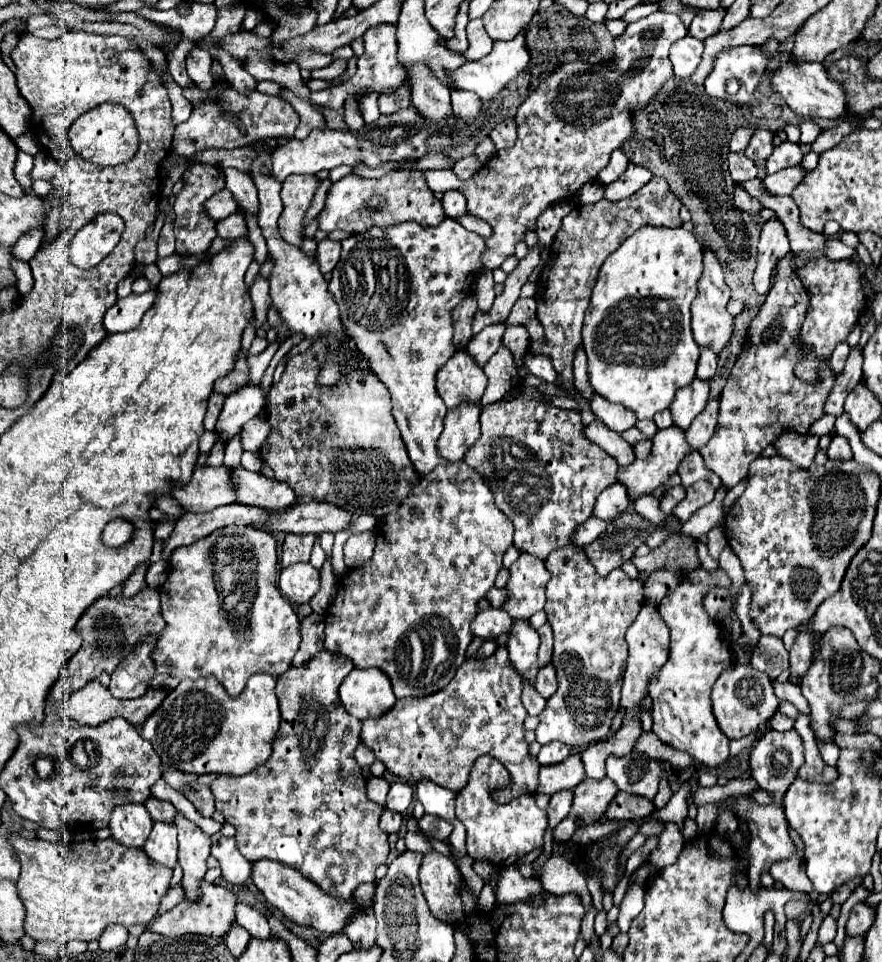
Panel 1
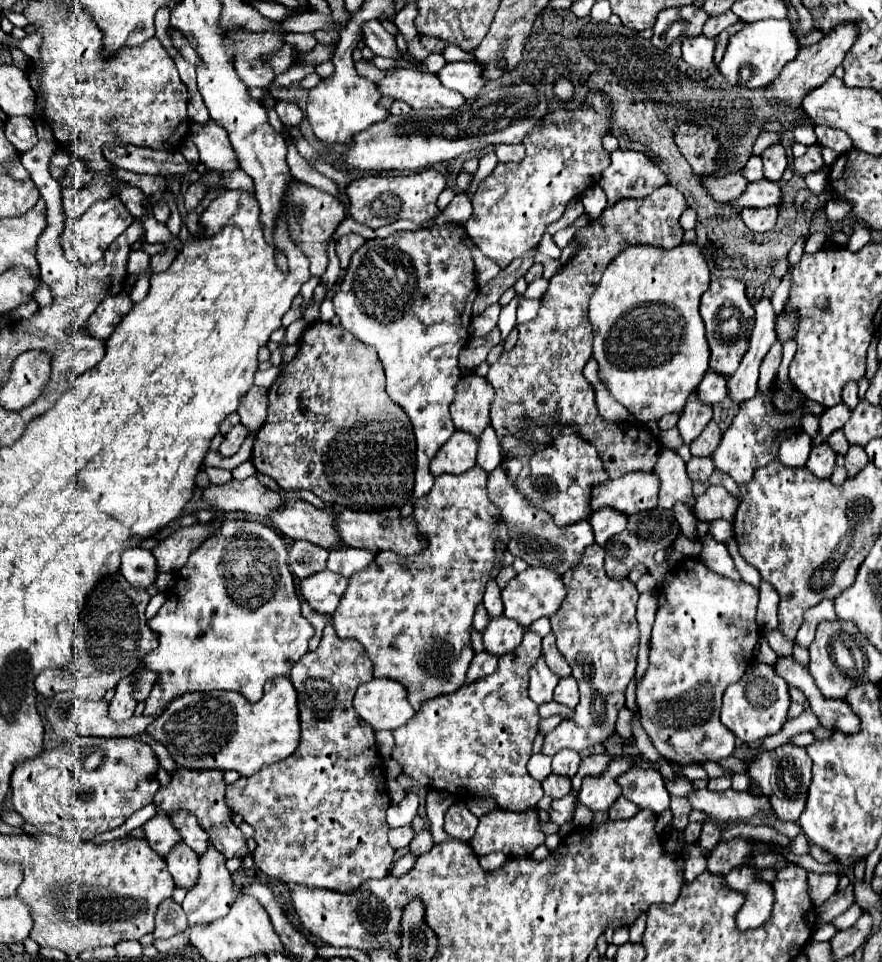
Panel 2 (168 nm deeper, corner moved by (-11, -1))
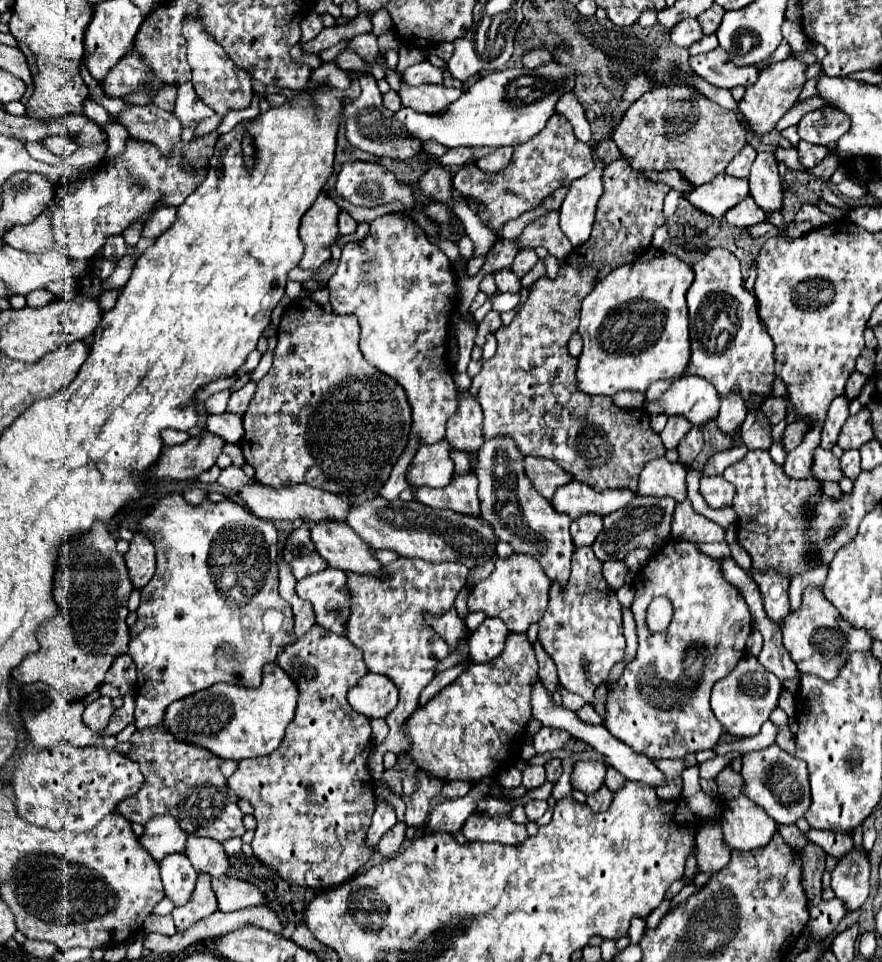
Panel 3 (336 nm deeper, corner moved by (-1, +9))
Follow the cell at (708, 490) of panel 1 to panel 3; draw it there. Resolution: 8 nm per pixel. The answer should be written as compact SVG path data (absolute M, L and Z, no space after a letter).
M722 475L702 477L700 479L700 493L712 509L722 509L722 507L732 505L736 487L732 483L728 483Z

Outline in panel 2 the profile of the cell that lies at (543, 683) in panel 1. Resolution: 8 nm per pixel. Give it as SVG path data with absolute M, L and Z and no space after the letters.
M572 675L560 679L560 683L554 689L554 701L564 703L572 709L578 705L578 685L576 685L576 679Z

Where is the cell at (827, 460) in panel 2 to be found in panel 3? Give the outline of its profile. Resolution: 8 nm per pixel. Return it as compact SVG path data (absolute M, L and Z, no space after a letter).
M818 447L818 451L814 453L814 475L820 481L836 481L836 483L840 483L842 469L840 469L838 457L834 457L832 451L826 451L826 449Z

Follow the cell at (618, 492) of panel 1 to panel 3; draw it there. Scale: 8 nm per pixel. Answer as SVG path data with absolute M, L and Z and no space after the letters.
M582 515L582 519L576 519L570 527L574 547L592 545L600 531L602 531L602 517L600 515Z

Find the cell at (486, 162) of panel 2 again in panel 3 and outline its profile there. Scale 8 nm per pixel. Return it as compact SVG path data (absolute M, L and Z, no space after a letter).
M454 191L454 199L456 199L456 215L462 219L462 223L466 227L466 235L474 243L474 255L472 257L480 257L480 255L488 253L490 247L496 243L496 233L478 223L476 213L472 213L472 209L468 207L468 203L464 201L464 197L458 191Z

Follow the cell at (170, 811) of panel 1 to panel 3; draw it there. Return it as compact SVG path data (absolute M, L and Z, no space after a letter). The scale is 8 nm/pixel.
M194 835L188 837L188 859L198 873L206 873L210 877L222 877L230 867L222 843Z

